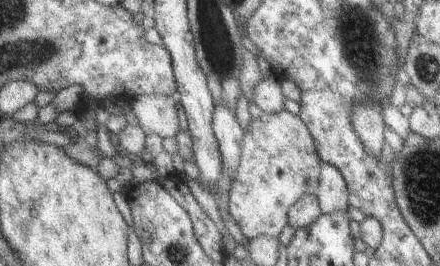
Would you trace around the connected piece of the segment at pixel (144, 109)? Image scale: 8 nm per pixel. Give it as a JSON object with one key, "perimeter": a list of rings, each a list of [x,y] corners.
{"perimeter":[[[147,94],[131,102],[139,125],[147,135],[161,135],[163,138],[177,136],[181,132],[181,111],[177,105],[181,100],[176,95],[159,96]]]}

